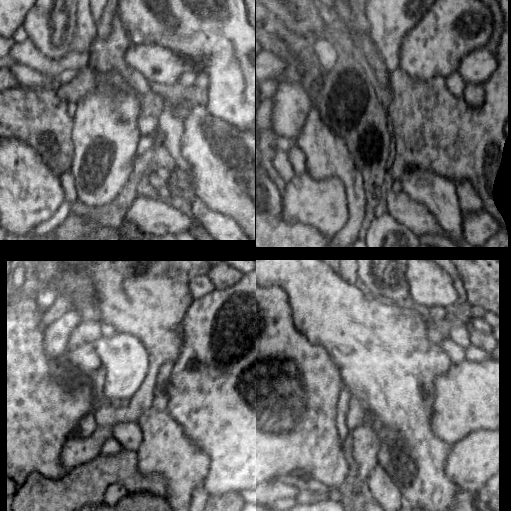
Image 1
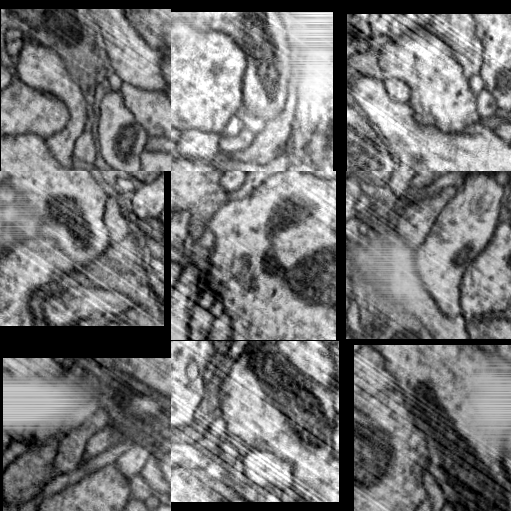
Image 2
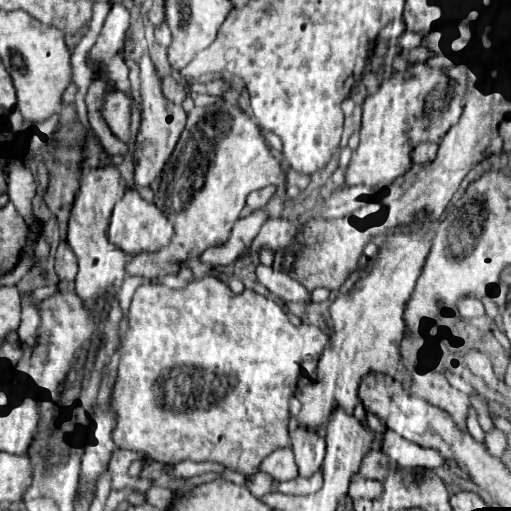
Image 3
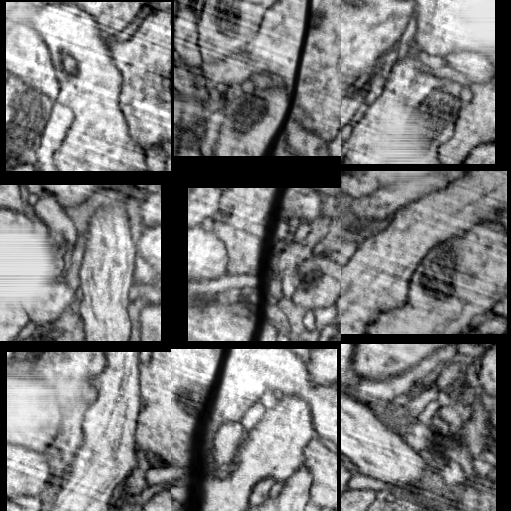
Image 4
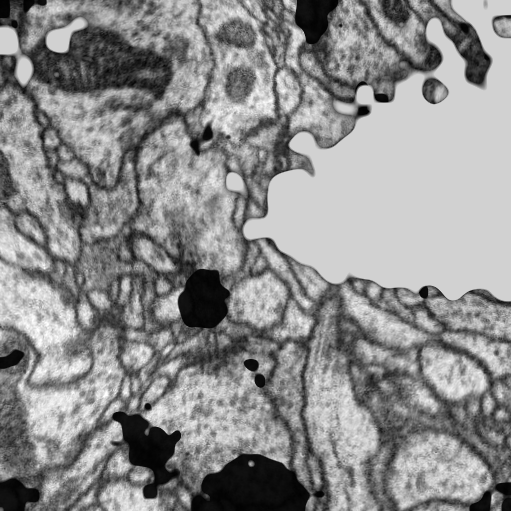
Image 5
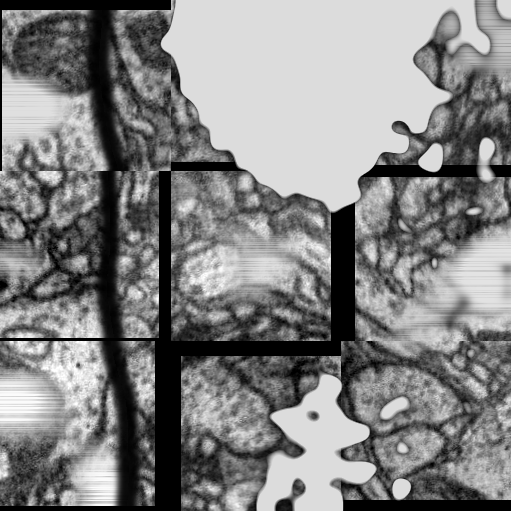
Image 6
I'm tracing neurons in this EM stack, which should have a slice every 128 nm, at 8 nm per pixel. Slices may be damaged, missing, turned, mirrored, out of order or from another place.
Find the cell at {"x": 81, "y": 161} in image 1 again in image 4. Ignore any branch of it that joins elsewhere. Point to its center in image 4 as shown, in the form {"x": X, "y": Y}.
{"x": 326, "y": 24}

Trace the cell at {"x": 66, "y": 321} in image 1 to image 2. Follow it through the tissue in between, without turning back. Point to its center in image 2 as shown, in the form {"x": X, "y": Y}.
{"x": 100, "y": 442}

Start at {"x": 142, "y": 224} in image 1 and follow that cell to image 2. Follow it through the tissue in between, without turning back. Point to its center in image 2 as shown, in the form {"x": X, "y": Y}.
{"x": 172, "y": 454}

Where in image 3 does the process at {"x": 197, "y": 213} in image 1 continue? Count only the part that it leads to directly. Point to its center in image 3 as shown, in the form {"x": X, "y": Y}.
{"x": 245, "y": 230}

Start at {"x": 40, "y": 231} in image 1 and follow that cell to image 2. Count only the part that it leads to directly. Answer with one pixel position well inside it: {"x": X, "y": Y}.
{"x": 486, "y": 107}

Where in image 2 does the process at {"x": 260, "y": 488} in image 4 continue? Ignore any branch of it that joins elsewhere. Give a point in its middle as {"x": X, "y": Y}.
{"x": 202, "y": 320}

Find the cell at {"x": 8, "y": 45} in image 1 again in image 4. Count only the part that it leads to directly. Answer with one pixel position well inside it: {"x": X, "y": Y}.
{"x": 475, "y": 66}

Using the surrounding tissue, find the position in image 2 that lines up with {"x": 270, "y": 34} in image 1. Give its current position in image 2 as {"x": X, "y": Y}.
{"x": 149, "y": 276}

